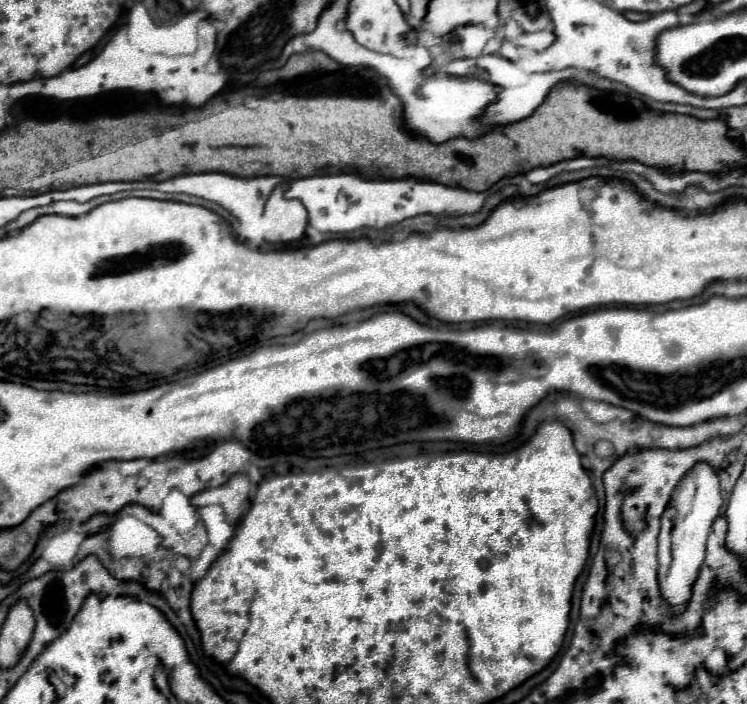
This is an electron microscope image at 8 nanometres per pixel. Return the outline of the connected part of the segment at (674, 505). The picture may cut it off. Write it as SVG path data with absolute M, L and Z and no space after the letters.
M699 462L699 466L693 466L679 482L679 486L673 490L671 502L663 512L661 518L661 534L659 534L659 590L665 606L673 614L685 612L685 608L691 602L693 584L697 582L701 564L705 560L705 542L711 530L711 524L715 522L719 508L723 504L721 490L719 490L719 478L711 466L705 462Z

